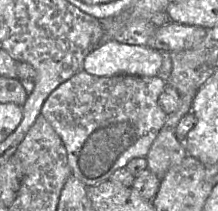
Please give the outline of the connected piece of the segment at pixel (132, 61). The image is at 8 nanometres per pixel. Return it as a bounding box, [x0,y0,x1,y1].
[84,39,162,77]

